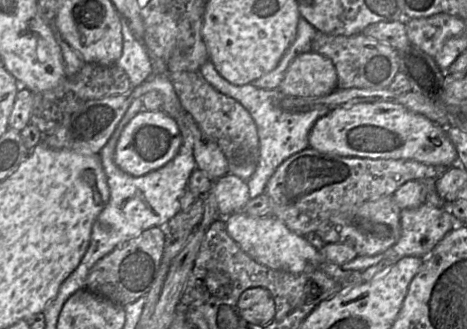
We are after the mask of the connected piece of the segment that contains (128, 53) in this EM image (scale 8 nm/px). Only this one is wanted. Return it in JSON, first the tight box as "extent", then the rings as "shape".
{"extent":[115,21,152,88],"shape":[[[128,21],[122,22],[122,36],[123,50],[115,65],[126,72],[134,88],[152,73],[152,62],[143,43],[130,30]]]}

